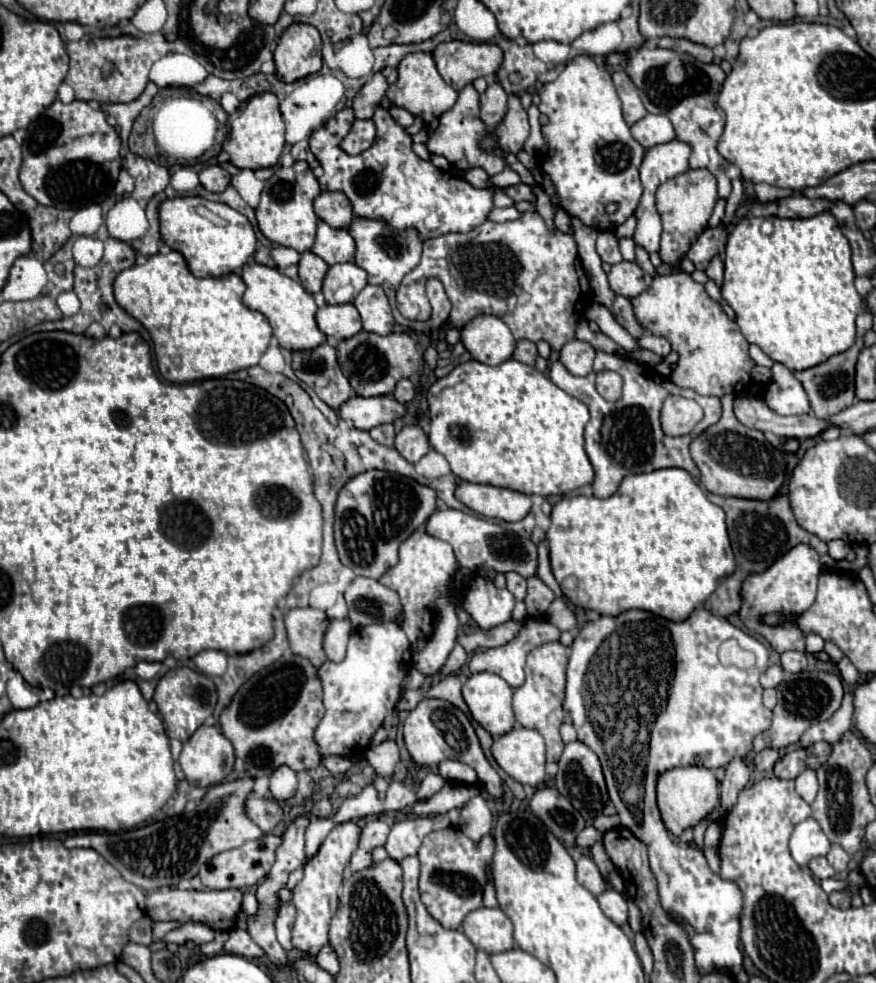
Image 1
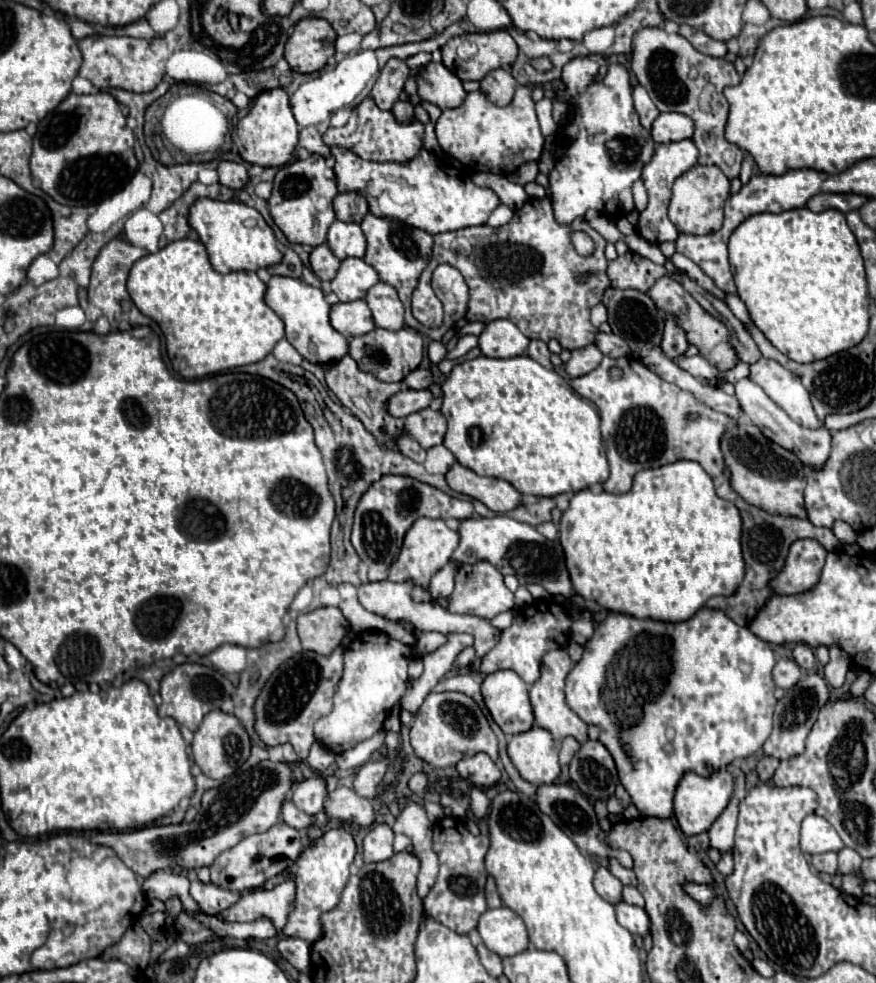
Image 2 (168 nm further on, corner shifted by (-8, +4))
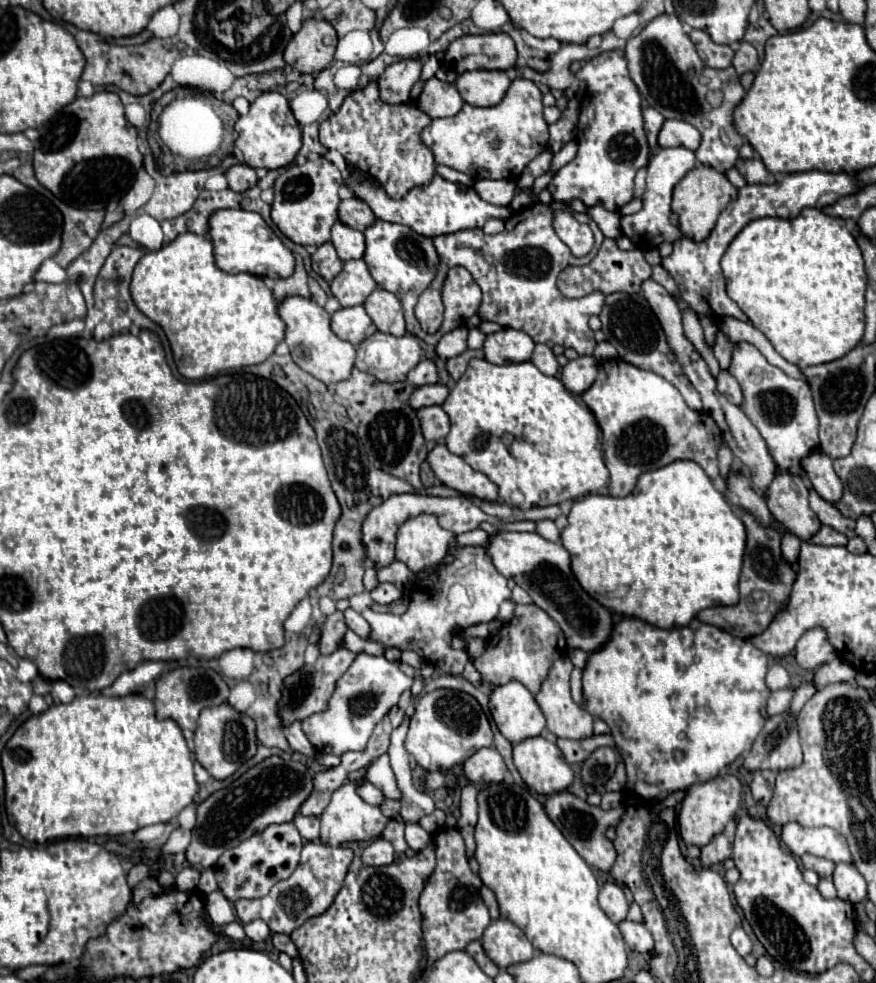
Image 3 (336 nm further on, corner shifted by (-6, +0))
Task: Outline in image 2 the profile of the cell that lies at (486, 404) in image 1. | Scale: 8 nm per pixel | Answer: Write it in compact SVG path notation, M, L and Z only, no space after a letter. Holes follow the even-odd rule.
M518 355L518 357L510 357L510 359L490 359L490 357L476 357L472 361L464 361L458 363L450 377L442 383L442 415L448 421L448 431L444 437L444 445L454 453L456 461L468 469L472 469L478 475L486 475L486 477L498 477L504 479L508 483L512 483L522 495L540 495L540 497L554 497L558 493L568 493L568 491L582 491L594 483L604 483L608 479L608 461L606 455L602 451L602 437L600 437L600 415L598 409L592 401L576 395L570 385L552 369L546 369L542 365L538 365L534 359L530 359L528 355Z

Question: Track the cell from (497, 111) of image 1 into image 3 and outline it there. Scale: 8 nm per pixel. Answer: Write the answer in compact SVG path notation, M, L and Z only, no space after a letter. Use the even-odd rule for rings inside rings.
M466 71L454 81L460 97L476 107L498 105L510 83L506 71Z

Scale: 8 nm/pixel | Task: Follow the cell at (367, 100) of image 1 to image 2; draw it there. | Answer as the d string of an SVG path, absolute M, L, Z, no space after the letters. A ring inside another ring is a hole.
M390 59L384 65L384 69L380 71L380 77L376 79L370 97L382 111L390 111L392 105L398 101L398 95L402 93L408 77L410 77L410 69L408 69L406 61ZM394 73L398 73L398 75L394 75Z

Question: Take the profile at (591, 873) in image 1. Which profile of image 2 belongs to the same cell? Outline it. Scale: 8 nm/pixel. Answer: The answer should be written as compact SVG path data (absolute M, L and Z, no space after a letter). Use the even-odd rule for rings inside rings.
M598 867L594 875L594 889L608 903L618 903L622 899L622 883L606 867Z

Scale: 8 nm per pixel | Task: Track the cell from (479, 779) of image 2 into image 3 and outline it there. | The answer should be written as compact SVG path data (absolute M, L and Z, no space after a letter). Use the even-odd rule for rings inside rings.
M494 747L478 749L462 765L462 771L472 783L500 783L508 773L502 755Z

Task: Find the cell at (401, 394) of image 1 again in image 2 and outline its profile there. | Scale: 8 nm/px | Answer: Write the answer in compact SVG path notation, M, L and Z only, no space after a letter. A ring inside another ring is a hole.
M416 369L404 379L404 385L408 389L426 389L430 385L430 381L432 381L432 375L428 369Z

